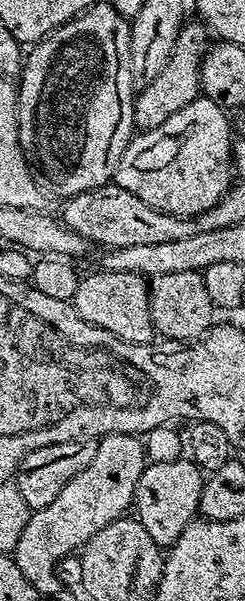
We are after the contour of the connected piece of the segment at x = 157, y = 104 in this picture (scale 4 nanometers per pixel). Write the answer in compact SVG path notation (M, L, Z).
M187 23L182 26L180 35L176 39L176 47L168 63L164 63L164 71L160 71L160 75L156 75L156 79L152 79L148 87L137 90L134 98L135 130L145 131L160 127L164 119L176 115L176 111L188 107L188 103L199 97L202 84L202 59L208 48L208 40L206 41L208 30L205 24L197 24Z

